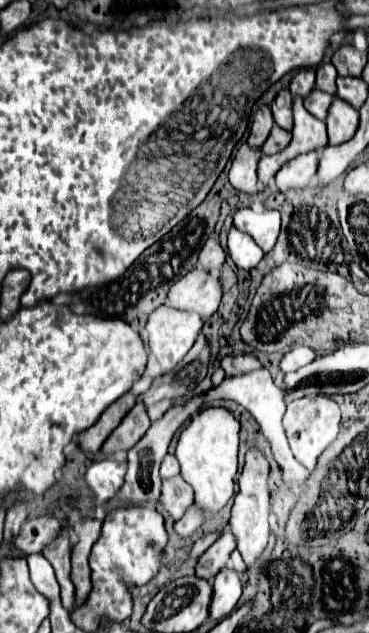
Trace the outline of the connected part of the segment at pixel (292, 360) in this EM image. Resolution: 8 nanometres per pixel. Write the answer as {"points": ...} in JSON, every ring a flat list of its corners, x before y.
{"points":[[298,346,298,348,290,350,290,352,282,358,280,368,282,368,282,372,294,372,294,370,306,366,306,364,312,362,312,360,316,360,316,352,310,350,310,348,306,348,306,346]]}

